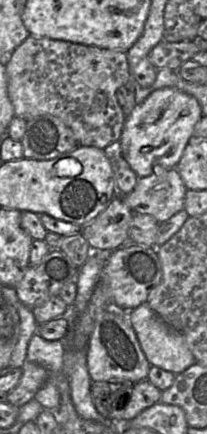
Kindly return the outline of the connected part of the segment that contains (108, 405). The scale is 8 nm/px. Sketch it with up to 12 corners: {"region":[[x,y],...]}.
{"region":[[91,382],[96,410],[108,418],[121,409],[134,383]]}

